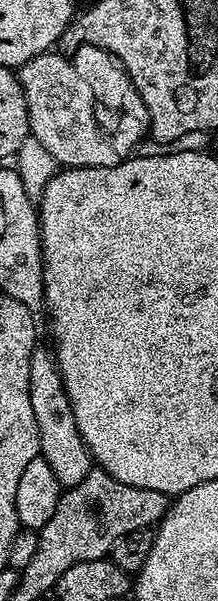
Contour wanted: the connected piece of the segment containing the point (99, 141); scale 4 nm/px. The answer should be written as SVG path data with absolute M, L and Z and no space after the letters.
M89 45L75 53L74 63L54 54L32 57L16 71L26 90L32 138L63 168L111 167L131 158L147 138L150 118L122 63L110 51Z

